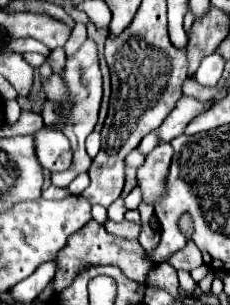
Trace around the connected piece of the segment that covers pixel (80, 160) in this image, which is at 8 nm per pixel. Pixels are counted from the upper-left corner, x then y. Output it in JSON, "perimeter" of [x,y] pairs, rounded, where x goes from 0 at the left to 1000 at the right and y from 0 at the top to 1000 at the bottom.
{"perimeter":[[[378,128],[352,161],[291,193],[283,207],[283,239],[274,239],[274,266],[291,272],[300,298],[309,298],[309,318],[317,318],[317,351],[309,351],[309,370],[300,377],[265,377],[248,364],[248,344],[222,338],[222,331],[196,331],[196,357],[187,357],[187,397],[196,410],[222,410],[222,403],[248,403],[248,397],[274,397],[274,436],[291,443],[291,456],[309,462],[309,489],[317,489],[317,541],[309,554],[274,561],[274,567],[230,567],[222,574],[222,593],[230,607],[248,613],[291,613],[343,567],[370,567],[396,541],[396,515],[378,508],[370,495],[370,449],[404,430],[413,416],[413,390],[422,390],[422,370],[430,370],[430,338],[439,338],[439,233],[430,233],[430,200],[422,200],[422,148]]]}

